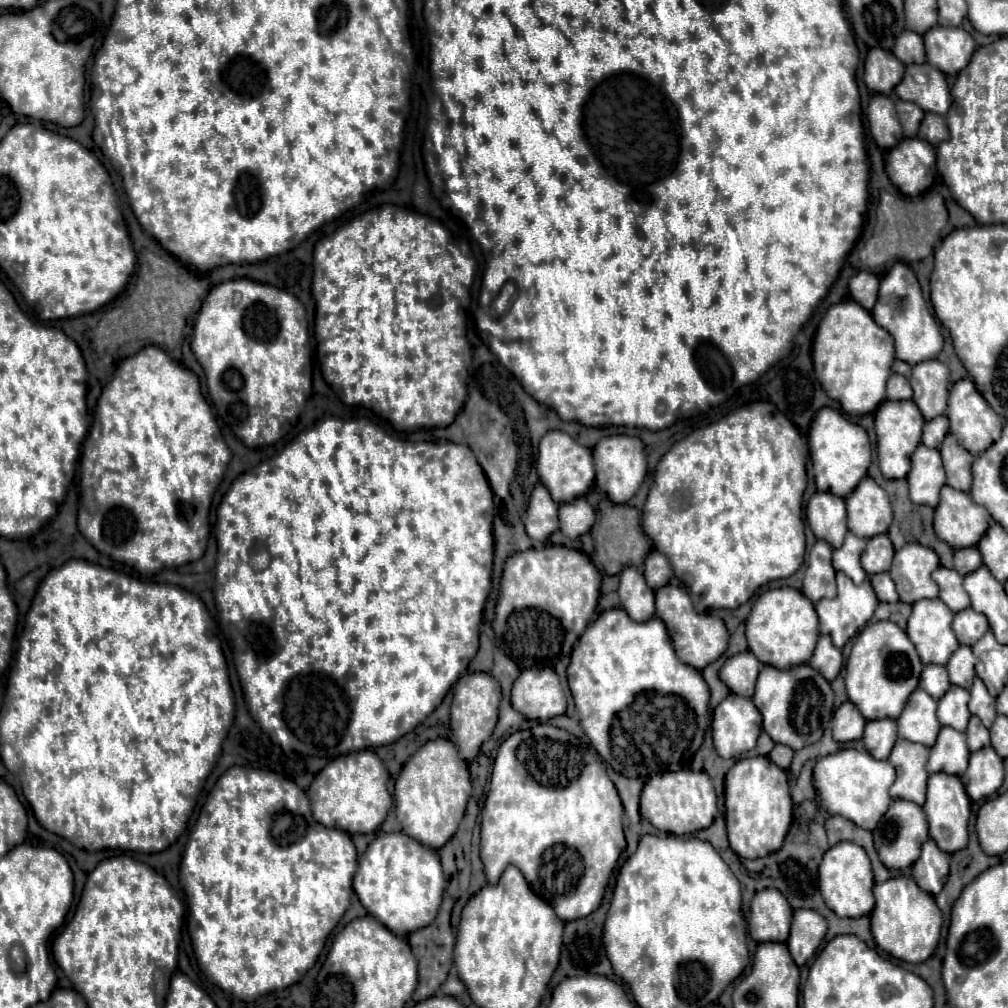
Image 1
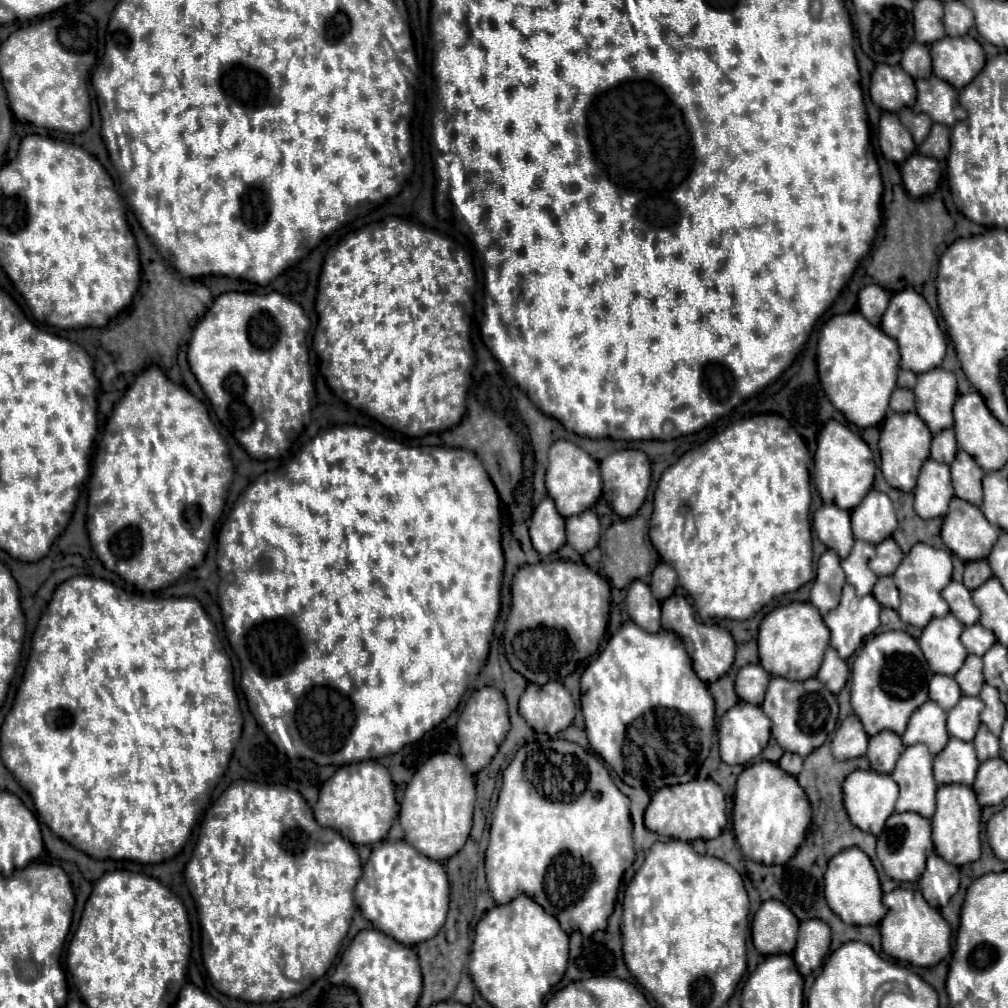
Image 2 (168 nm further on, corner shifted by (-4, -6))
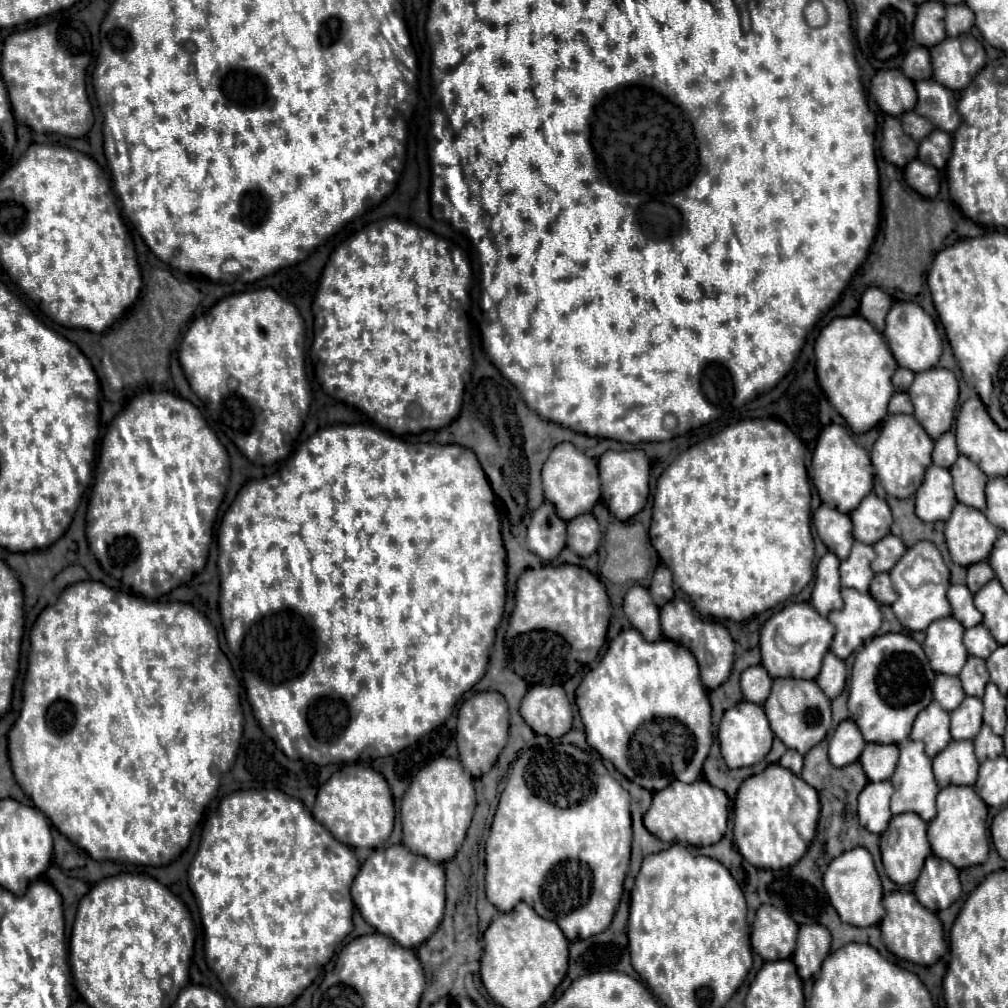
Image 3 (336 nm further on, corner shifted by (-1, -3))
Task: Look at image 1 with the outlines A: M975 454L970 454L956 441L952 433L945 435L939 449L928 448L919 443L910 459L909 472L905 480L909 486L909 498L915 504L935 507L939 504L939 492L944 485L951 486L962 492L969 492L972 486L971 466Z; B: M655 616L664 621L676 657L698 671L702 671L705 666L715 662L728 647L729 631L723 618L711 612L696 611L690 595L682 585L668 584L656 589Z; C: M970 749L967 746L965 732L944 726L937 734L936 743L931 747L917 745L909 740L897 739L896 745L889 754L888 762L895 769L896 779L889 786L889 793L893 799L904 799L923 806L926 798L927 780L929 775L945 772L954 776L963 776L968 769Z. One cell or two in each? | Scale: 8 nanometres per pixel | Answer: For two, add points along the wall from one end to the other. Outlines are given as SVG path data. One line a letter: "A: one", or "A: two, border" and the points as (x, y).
A: two, border (939, 449), (942, 467), (945, 484)
B: one
C: two, border (929, 747), (926, 762), (928, 775)

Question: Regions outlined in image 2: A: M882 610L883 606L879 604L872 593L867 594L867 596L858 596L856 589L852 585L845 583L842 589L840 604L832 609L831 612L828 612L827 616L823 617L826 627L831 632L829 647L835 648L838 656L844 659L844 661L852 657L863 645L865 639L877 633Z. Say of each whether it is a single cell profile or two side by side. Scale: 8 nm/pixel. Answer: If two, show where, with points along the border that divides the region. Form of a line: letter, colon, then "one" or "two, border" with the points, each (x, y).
A: one

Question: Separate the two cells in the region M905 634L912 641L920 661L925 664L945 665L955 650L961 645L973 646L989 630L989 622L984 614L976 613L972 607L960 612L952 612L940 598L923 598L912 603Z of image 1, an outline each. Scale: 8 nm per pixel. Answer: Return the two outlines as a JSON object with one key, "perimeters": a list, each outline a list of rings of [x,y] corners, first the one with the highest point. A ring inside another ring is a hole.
{"perimeters":[[[[923,598],[920,601],[912,603],[912,611],[909,614],[905,634],[912,641],[917,653],[920,655],[920,661],[925,664],[945,665],[955,650],[960,647],[957,642],[954,630],[952,630],[952,621],[955,612],[952,612],[940,598]]],[[[972,607],[964,608],[955,613],[952,630],[960,645],[971,647],[989,630],[989,622],[984,614],[976,613]]]]}

